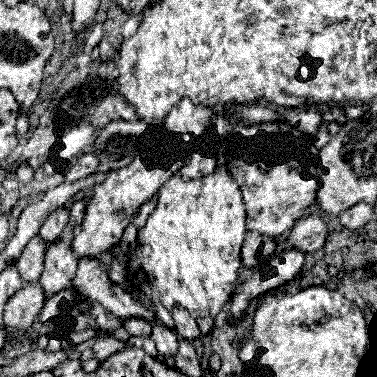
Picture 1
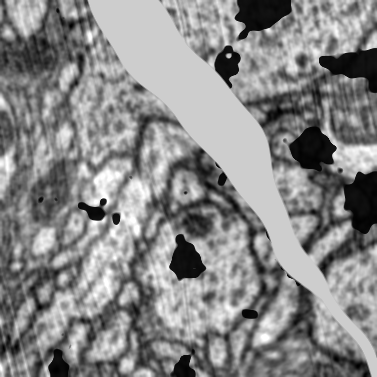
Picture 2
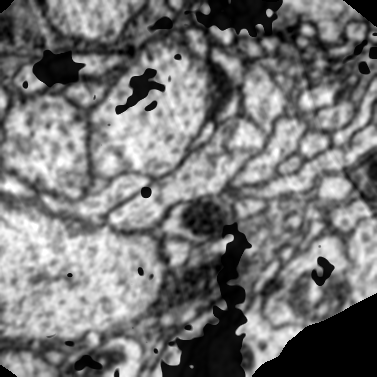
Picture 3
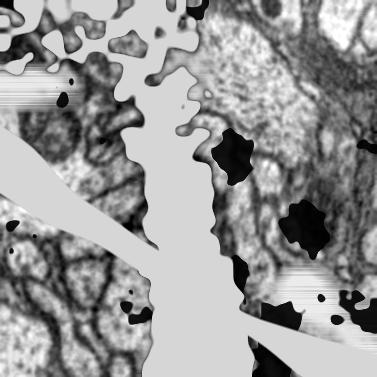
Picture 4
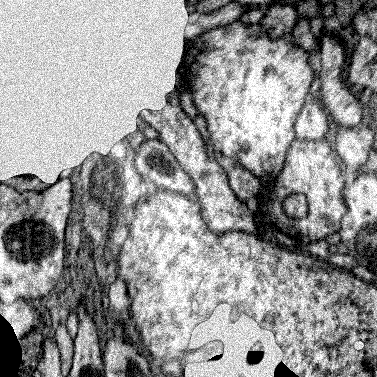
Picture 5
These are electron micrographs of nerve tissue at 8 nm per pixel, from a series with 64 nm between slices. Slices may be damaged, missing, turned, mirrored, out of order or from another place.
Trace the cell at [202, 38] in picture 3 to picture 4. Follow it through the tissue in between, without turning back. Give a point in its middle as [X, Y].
[119, 368]

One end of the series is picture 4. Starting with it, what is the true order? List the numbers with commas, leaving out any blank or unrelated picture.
4, 2, 5, 1, 3

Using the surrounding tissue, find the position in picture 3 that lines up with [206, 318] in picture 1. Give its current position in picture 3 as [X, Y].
[166, 38]

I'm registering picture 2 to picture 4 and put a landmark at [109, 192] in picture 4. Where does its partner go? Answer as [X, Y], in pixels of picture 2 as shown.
[296, 173]

